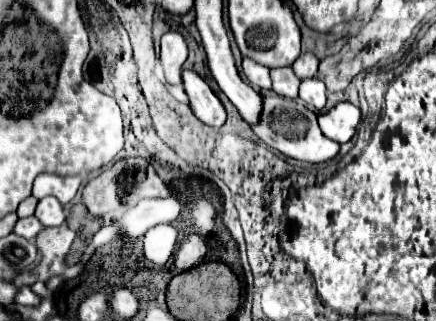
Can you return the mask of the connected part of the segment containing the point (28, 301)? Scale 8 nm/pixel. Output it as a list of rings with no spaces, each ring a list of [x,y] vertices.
[[[24,285],[24,287],[20,287],[18,289],[18,293],[16,293],[16,303],[18,305],[38,305],[40,303],[40,297],[32,291],[32,287],[28,287],[28,285]]]

